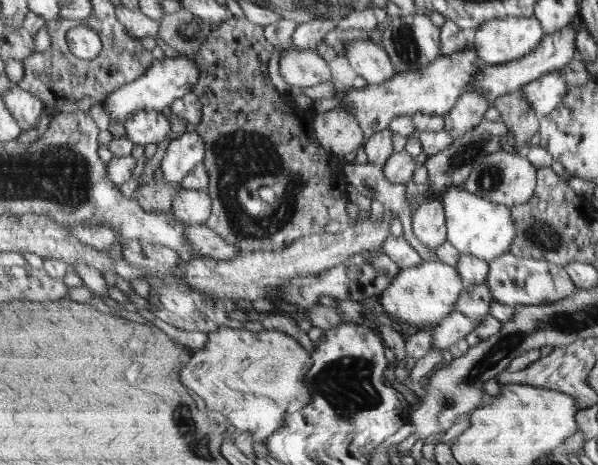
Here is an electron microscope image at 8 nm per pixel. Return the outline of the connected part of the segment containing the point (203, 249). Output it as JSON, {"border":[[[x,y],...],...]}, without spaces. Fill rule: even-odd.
{"border":[[[187,224],[185,227],[187,227],[185,237],[194,253],[222,261],[229,261],[244,254],[239,247],[225,241],[221,235],[217,235],[211,227],[205,224]]]}

